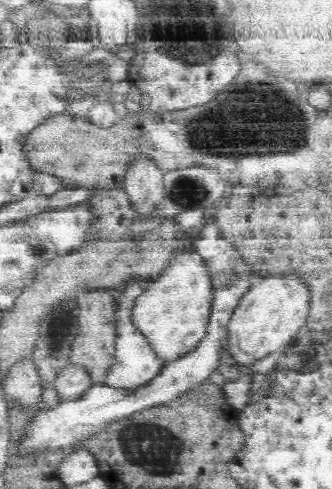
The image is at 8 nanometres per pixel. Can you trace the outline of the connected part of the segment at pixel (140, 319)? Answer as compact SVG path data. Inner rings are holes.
M190 248L179 253L157 279L143 284L144 291L133 299L130 321L141 333L163 366L179 361L197 349L208 332L209 277L201 258Z

